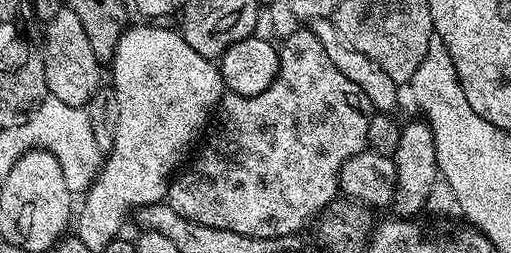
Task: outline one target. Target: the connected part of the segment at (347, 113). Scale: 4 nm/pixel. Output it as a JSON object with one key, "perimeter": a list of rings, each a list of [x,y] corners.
{"perimeter":[[[296,28],[300,29],[294,30],[284,42],[279,42],[278,75],[274,79],[274,83],[270,83],[270,87],[266,87],[266,91],[262,91],[262,95],[243,97],[237,93],[225,92],[224,96],[220,98],[219,106],[214,113],[214,120],[206,133],[208,142],[204,146],[202,146],[203,144],[199,146],[200,154],[196,158],[194,158],[195,156],[191,158],[192,166],[188,170],[185,168],[179,175],[173,176],[168,186],[166,204],[174,207],[174,211],[178,211],[178,215],[182,215],[186,219],[194,219],[194,223],[206,223],[206,227],[222,227],[222,231],[238,231],[238,235],[290,237],[299,234],[301,232],[299,229],[308,220],[311,222],[313,219],[319,218],[320,214],[328,208],[328,204],[336,200],[340,193],[342,163],[346,163],[346,159],[350,159],[354,155],[365,152],[368,143],[366,131],[370,127],[370,119],[374,110],[370,99],[366,99],[362,87],[358,87],[358,83],[353,83],[351,79],[346,79],[346,75],[342,75],[342,71],[338,71],[338,67],[334,67],[330,55],[326,55],[325,48],[322,47],[322,43],[318,43],[318,37],[312,33],[311,28]]]}

